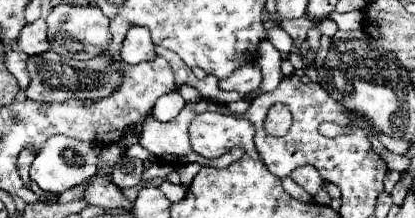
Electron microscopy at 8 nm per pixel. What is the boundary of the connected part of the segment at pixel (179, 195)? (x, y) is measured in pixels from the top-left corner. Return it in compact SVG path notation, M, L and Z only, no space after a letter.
M163 181L161 183L161 187L159 187L165 195L167 195L167 199L169 201L181 201L183 197L185 197L185 193L187 193L187 187L185 185L173 185L171 181Z

